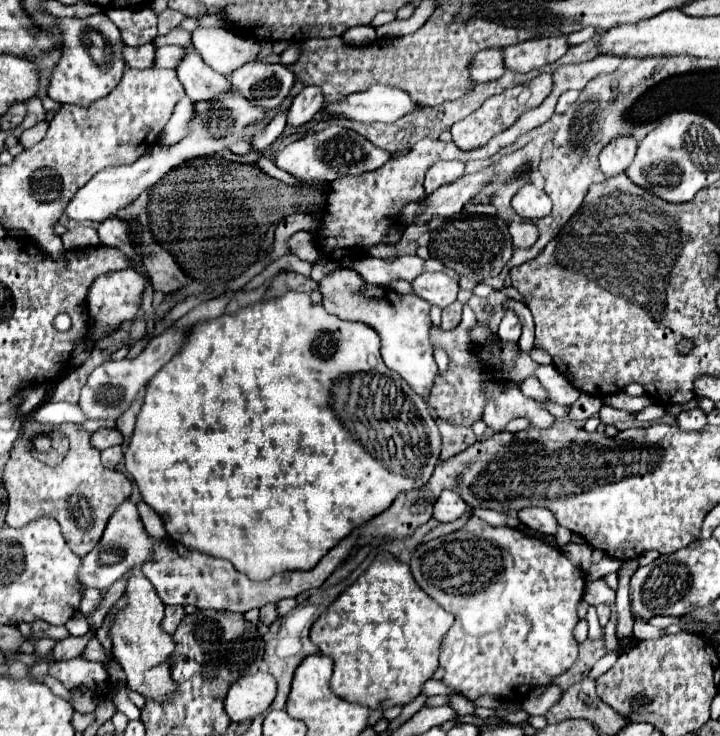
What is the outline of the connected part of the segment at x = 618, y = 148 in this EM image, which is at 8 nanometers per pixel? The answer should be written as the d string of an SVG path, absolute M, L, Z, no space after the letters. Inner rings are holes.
M621 136L615 138L611 144L607 144L607 148L599 154L599 164L605 176L615 176L625 172L633 158L635 158L635 150L637 150L637 142L631 136Z

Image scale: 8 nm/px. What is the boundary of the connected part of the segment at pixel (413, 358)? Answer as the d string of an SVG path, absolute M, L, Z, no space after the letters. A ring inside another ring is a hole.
M337 268L319 282L323 294L323 308L343 320L359 320L375 328L381 338L381 356L389 370L401 374L401 378L423 398L427 398L429 388L437 376L437 364L433 358L433 348L429 340L431 318L427 300L413 296L397 296L391 288L371 288L355 270Z

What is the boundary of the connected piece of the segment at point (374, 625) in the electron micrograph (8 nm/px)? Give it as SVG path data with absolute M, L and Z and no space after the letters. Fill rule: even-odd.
M379 554L369 570L353 586L349 586L329 606L329 610L341 616L341 626L329 628L321 614L311 628L311 640L319 646L321 654L333 660L333 676L329 686L339 698L359 702L373 710L405 706L423 692L423 684L431 680L439 668L439 646L453 624L453 616L417 586L409 566L395 560L391 554Z

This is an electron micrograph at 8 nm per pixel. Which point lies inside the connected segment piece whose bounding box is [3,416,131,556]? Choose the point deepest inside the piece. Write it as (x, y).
(80, 493)

